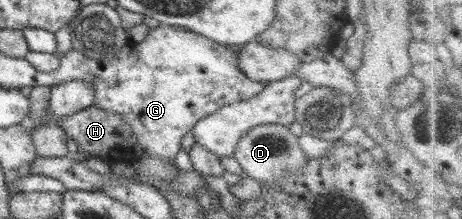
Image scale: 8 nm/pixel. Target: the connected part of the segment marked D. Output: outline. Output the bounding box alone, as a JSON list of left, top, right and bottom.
[232,125,308,184]

